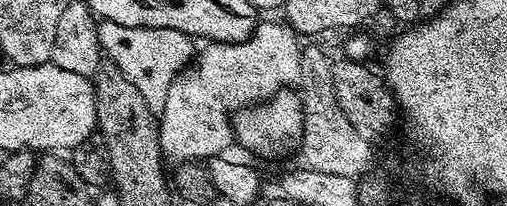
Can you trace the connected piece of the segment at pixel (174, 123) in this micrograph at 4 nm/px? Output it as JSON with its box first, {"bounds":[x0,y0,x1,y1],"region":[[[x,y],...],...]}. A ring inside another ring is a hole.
{"bounds":[159,20,303,167],"region":[[[262,20],[246,41],[236,41],[230,45],[206,44],[206,49],[202,53],[200,50],[192,68],[174,81],[167,93],[163,111],[159,114],[161,155],[170,166],[176,167],[186,161],[205,163],[212,157],[222,156],[226,152],[224,149],[229,144],[232,146],[235,141],[231,111],[238,107],[253,107],[264,103],[281,90],[288,90],[300,82],[303,48],[297,42],[300,41],[298,34],[293,32],[290,25],[277,21]]]}

